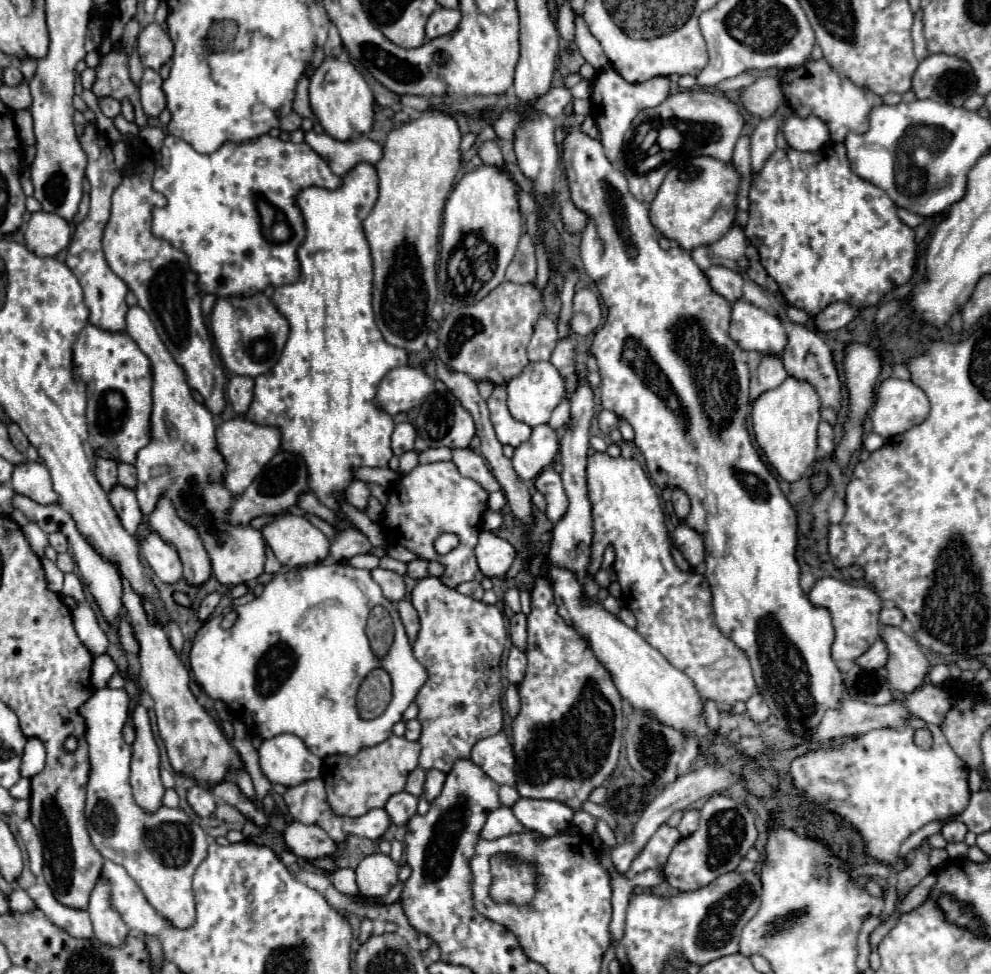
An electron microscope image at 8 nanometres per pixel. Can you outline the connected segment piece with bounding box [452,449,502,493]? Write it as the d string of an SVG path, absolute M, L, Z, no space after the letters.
M458 449L452 451L452 463L458 467L458 471L470 479L474 479L482 489L490 491L500 491L500 483L496 481L496 477L490 473L486 461L482 455L474 453L472 449Z

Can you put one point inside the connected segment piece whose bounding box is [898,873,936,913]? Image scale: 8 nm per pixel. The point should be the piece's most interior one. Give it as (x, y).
(917, 896)

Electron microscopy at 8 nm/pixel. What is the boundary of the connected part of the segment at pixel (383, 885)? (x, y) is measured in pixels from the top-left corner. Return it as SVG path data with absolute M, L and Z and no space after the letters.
M384 853L368 855L356 867L356 885L364 897L384 897L398 881L398 865Z

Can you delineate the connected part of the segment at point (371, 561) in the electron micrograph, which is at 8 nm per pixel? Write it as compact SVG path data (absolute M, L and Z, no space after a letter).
M358 555L358 557L350 559L348 563L356 565L356 567L362 567L362 569L374 569L374 567L378 567L378 559L374 559L374 555Z

